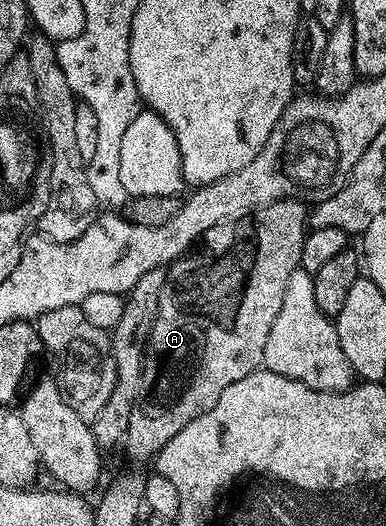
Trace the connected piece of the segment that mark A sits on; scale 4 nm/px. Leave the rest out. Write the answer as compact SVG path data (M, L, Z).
M293 198L283 202L273 202L271 206L256 210L246 218L233 223L232 230L238 233L238 246L224 251L211 266L190 270L187 274L180 275L175 282L174 279L167 280L162 285L156 320L150 329L150 335L146 338L144 347L142 387L138 393L138 399L134 401L132 416L128 416L128 432L124 439L126 454L134 462L147 461L146 463L149 463L160 452L160 448L164 448L164 444L168 444L168 440L172 440L172 436L176 436L176 432L180 432L180 428L188 428L188 424L192 424L192 420L196 420L196 416L207 414L212 408L212 404L216 404L216 400L220 400L220 392L224 392L224 388L236 384L236 380L244 380L244 376L248 376L262 366L264 344L268 344L268 332L272 332L272 320L276 320L276 312L280 312L280 304L284 304L284 288L288 288L288 280L292 276L292 272L302 265L302 249L308 233L307 203L299 202Z

